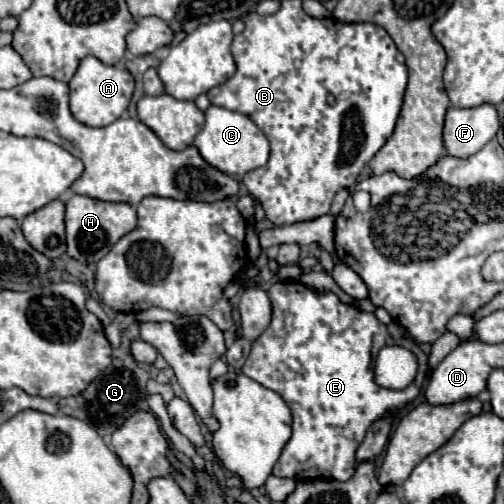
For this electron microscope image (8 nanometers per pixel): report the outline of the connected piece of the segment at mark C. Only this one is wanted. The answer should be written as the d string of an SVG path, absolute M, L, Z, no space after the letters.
M210 106L206 112L206 124L198 132L194 146L198 148L200 156L220 172L226 172L228 176L242 178L250 170L256 170L268 162L270 156L270 144L262 130L244 114L232 112L220 106Z

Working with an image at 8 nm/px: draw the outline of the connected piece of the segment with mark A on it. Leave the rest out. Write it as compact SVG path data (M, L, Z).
M86 56L78 66L78 72L70 80L72 116L86 126L108 126L126 112L132 92L134 92L134 76L126 68L108 66L94 56Z

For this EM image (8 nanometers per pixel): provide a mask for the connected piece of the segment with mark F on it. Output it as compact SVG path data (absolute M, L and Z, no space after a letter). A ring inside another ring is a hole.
M492 104L476 108L448 108L444 122L444 148L448 156L468 158L496 138L500 120Z

